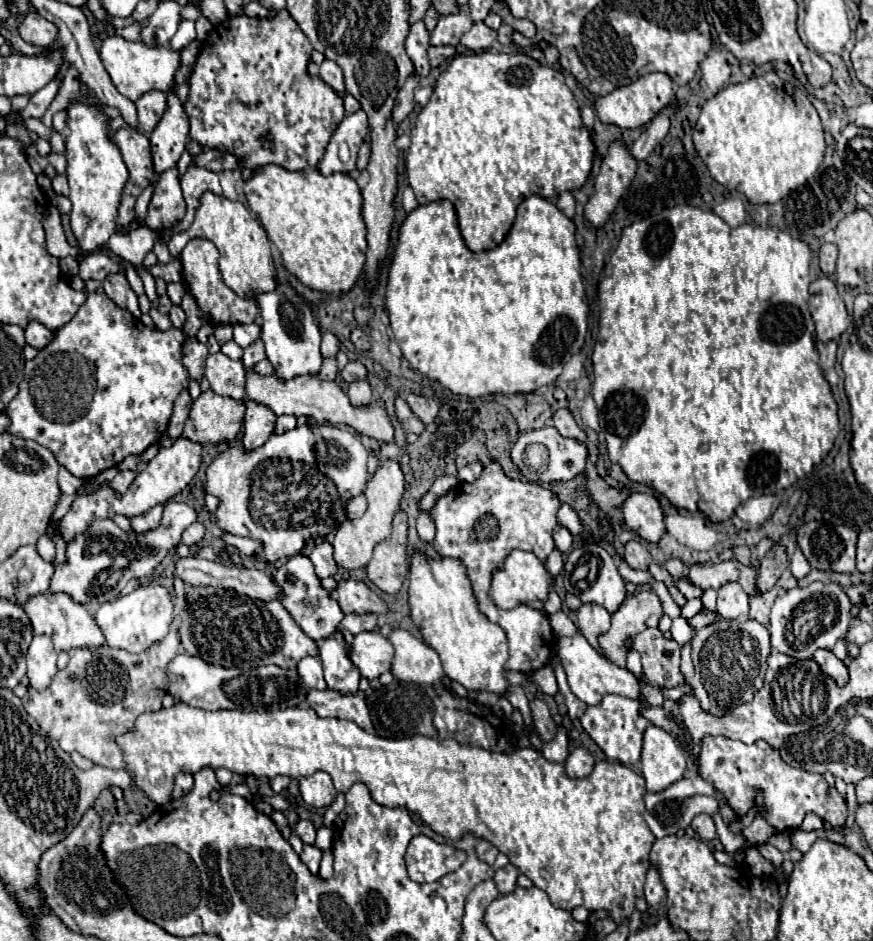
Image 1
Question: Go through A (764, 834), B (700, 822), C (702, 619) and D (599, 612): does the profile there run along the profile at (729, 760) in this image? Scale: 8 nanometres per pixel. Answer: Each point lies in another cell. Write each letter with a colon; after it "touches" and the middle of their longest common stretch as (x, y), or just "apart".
A: touches (769, 823)
B: apart
C: apart
D: apart

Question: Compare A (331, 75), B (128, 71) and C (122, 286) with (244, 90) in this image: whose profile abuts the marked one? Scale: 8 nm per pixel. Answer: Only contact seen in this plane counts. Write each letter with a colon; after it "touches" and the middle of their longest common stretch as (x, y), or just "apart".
A: touches (330, 86)
B: touches (187, 93)
C: apart

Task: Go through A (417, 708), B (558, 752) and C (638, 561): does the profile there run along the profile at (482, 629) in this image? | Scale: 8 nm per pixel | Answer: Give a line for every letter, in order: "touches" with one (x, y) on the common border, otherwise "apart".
A: apart
B: apart
C: apart

